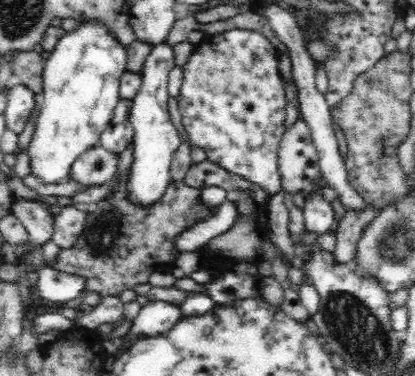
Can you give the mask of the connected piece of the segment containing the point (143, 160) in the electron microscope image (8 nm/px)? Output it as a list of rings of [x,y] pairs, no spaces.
[[[162,42],[153,45],[140,71],[142,86],[132,100],[129,121],[133,128],[133,160],[125,186],[129,193],[129,202],[141,209],[156,204],[168,190],[168,184],[171,182],[171,162],[174,153],[182,144],[178,130],[172,124],[168,113],[168,81],[170,70],[174,67],[176,64],[172,55],[172,45]]]

